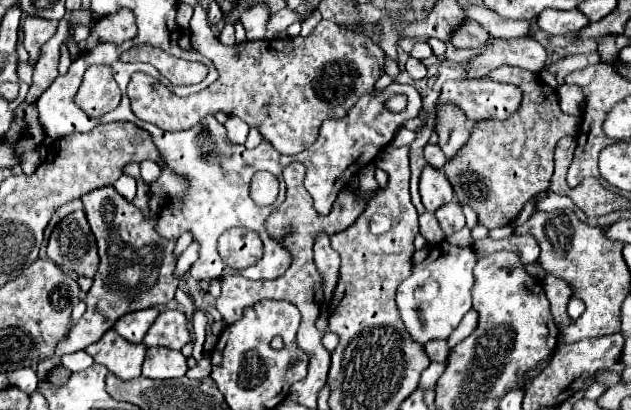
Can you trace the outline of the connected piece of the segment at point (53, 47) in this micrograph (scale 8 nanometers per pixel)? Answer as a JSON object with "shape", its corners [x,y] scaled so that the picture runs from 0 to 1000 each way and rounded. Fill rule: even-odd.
{"shape":[[[94,61],[87,85],[65,115],[65,134],[52,163],[52,207],[43,227],[40,251],[55,251],[62,227],[71,222],[71,212],[94,183],[90,159],[94,159],[94,110],[106,90],[106,61]]]}

